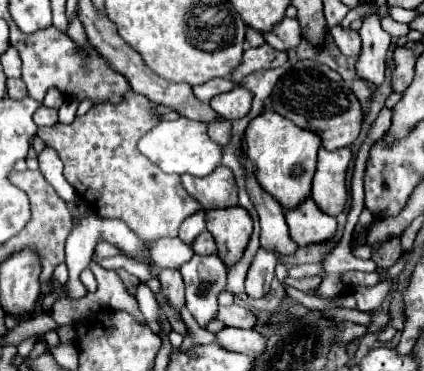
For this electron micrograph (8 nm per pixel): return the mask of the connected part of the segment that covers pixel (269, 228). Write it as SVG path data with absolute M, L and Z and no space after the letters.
M246 170L246 188L248 188L248 194L260 216L260 228L262 228L260 246L264 250L274 250L274 254L278 254L278 256L294 254L298 246L296 246L296 242L292 242L292 238L288 234L284 208L280 204L276 204L276 200L268 192L264 192L260 188L254 174L248 170Z

